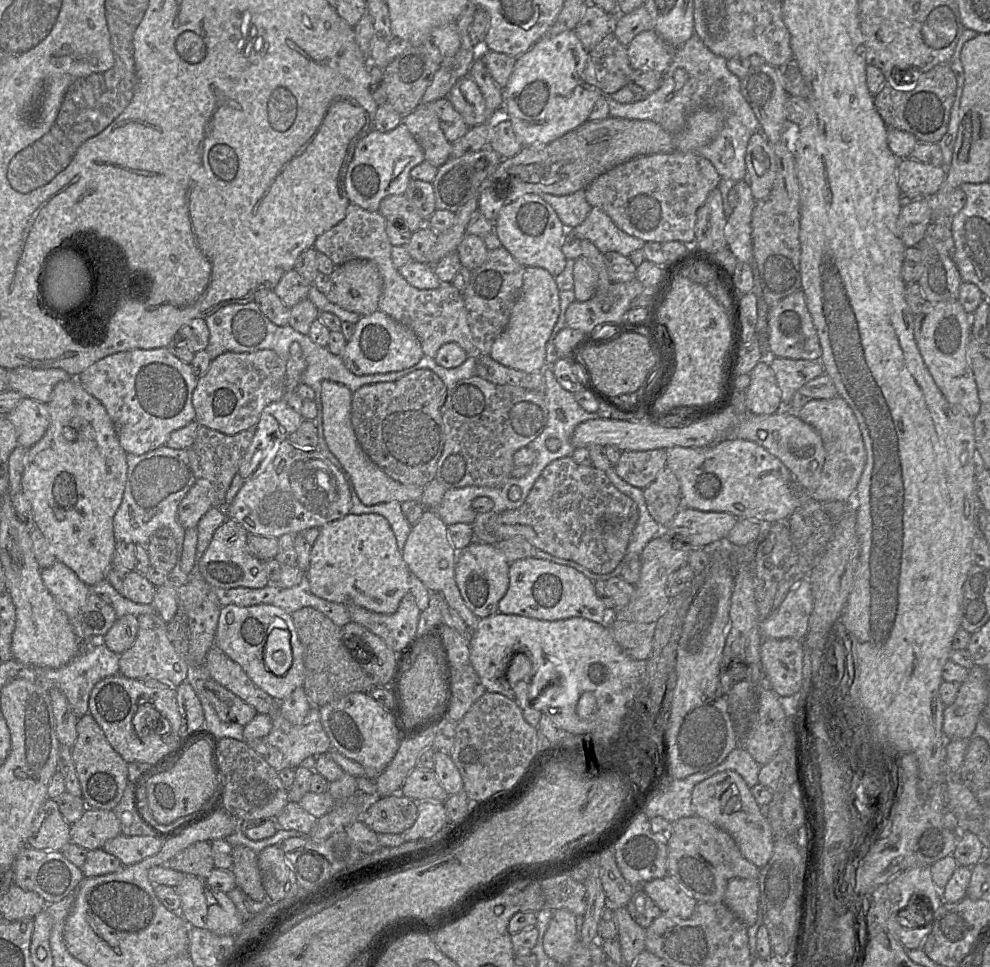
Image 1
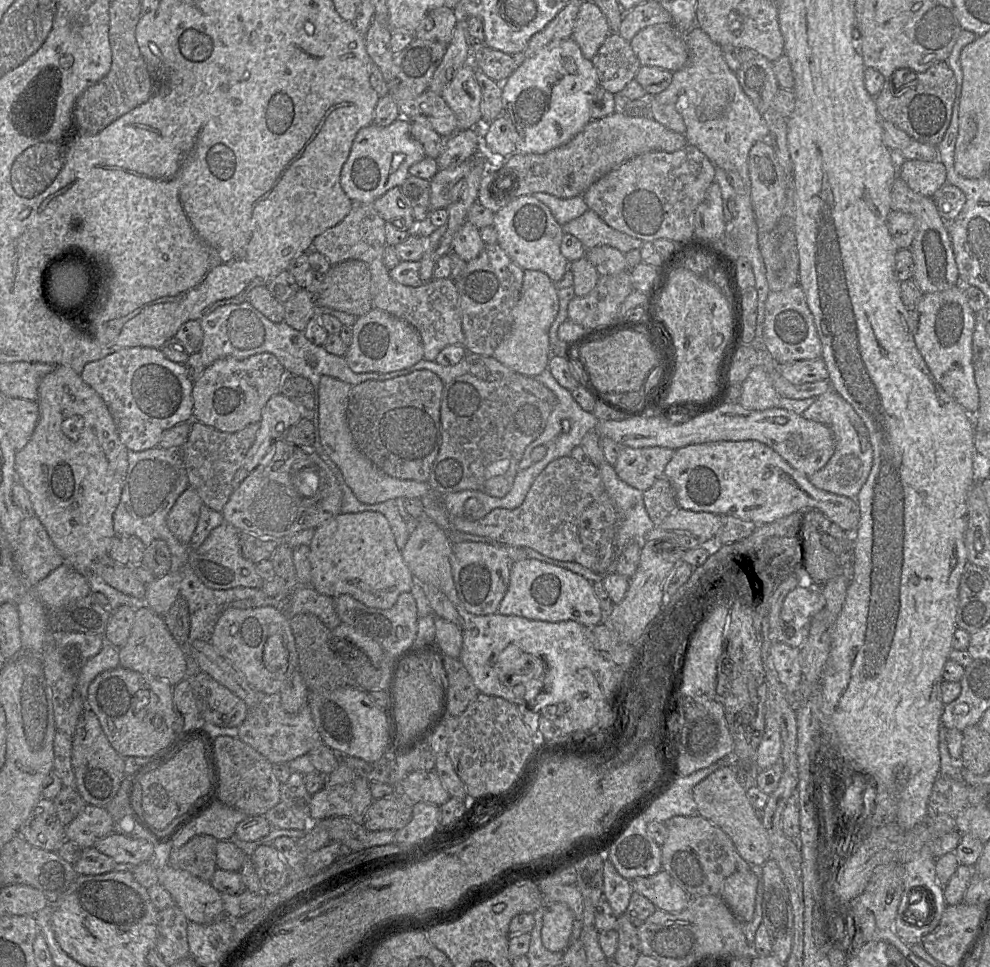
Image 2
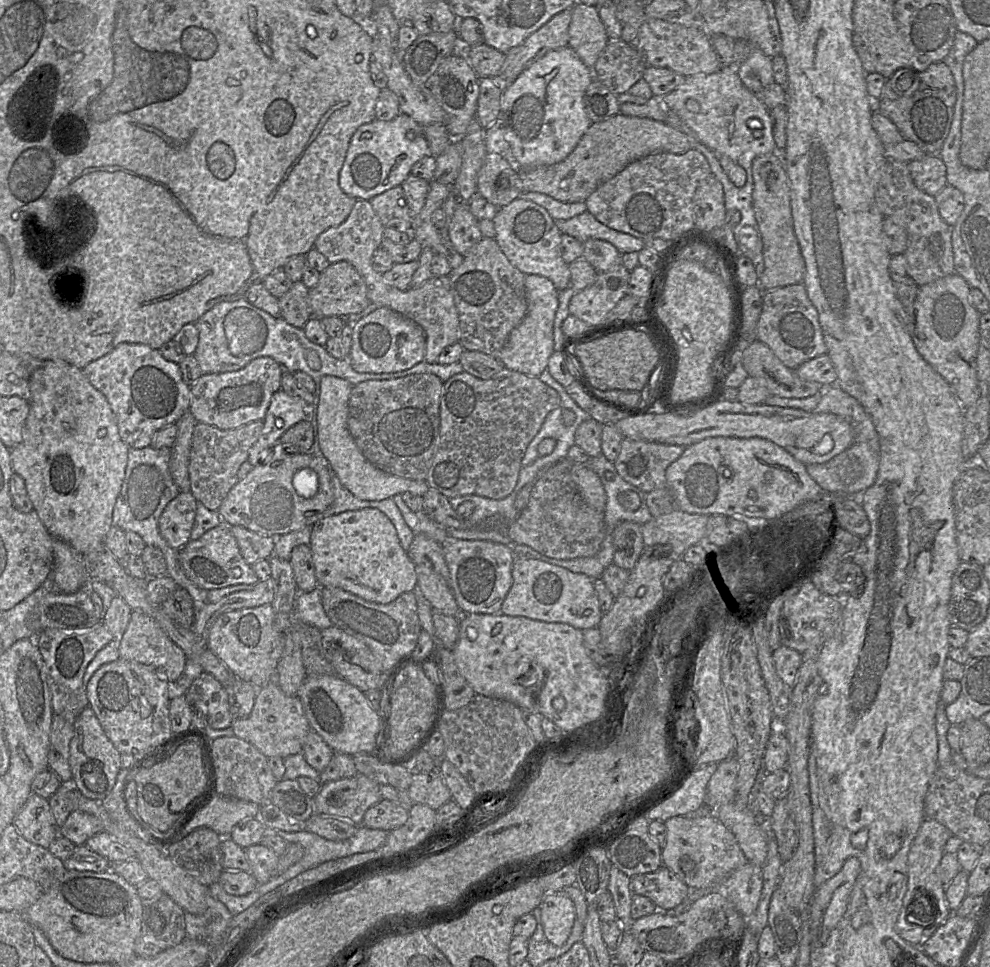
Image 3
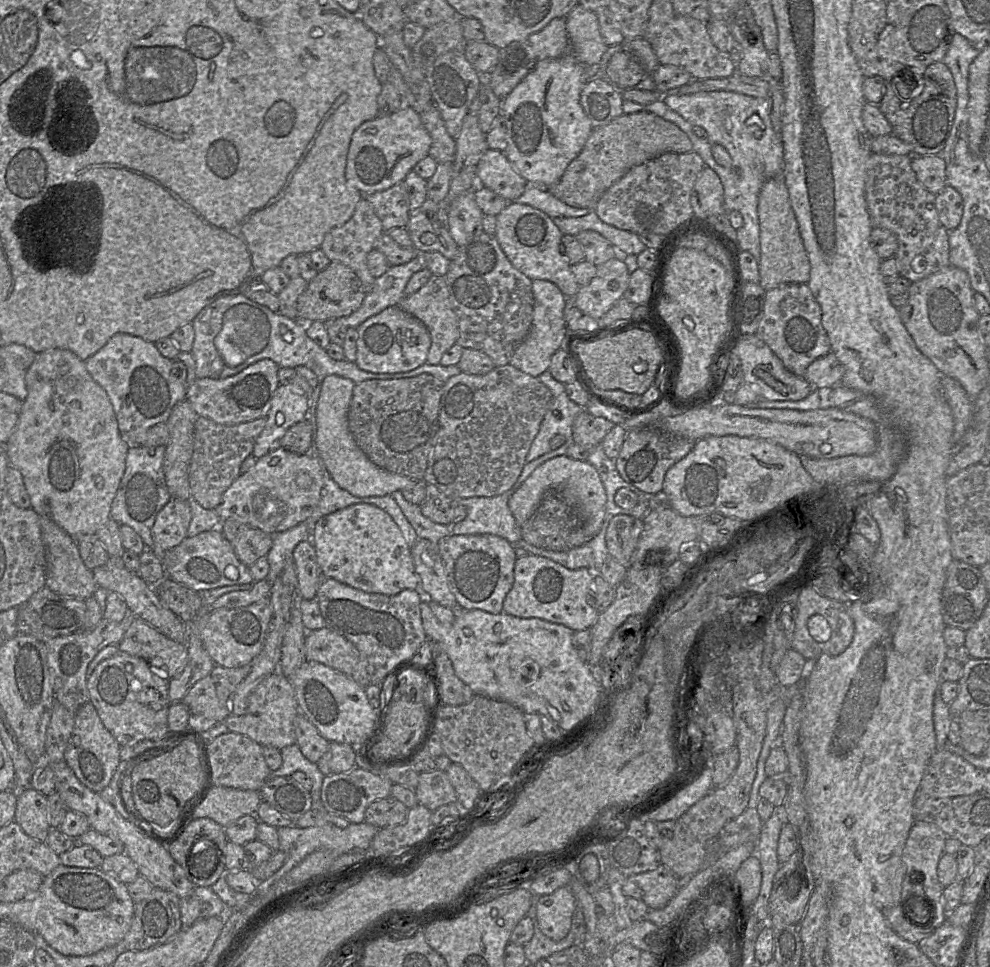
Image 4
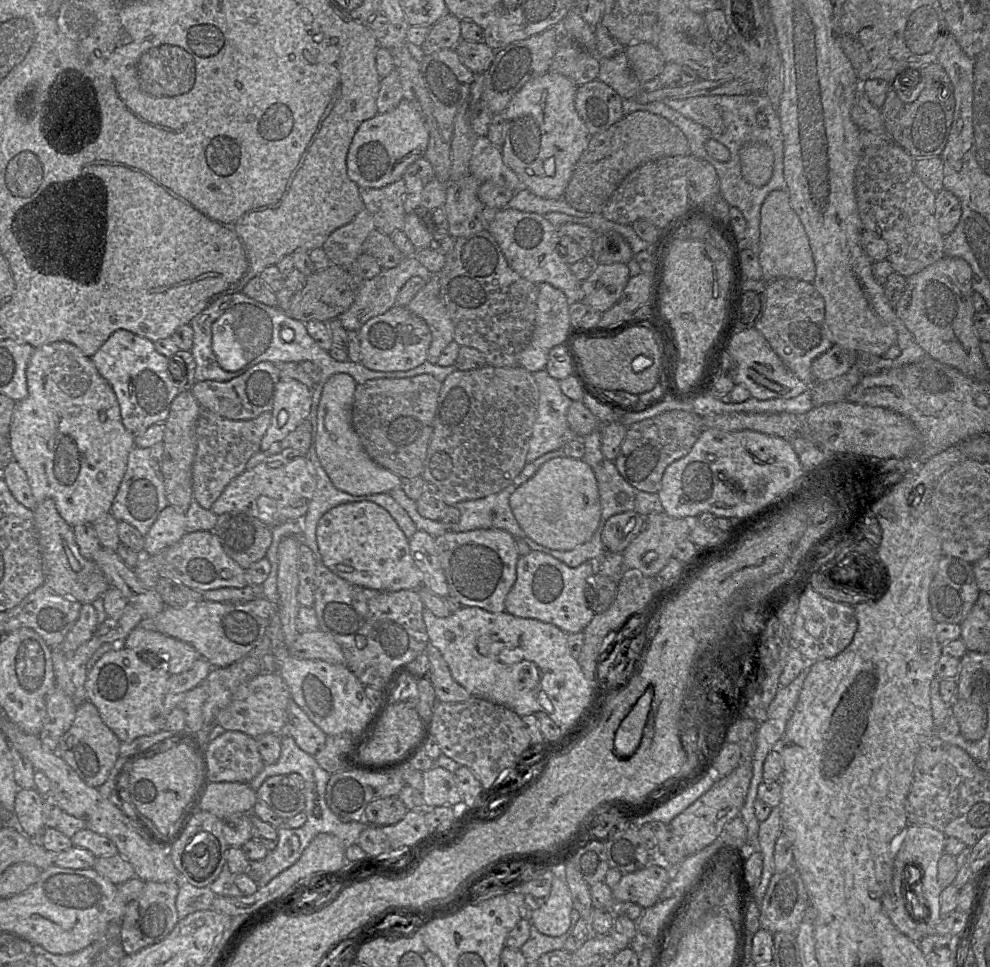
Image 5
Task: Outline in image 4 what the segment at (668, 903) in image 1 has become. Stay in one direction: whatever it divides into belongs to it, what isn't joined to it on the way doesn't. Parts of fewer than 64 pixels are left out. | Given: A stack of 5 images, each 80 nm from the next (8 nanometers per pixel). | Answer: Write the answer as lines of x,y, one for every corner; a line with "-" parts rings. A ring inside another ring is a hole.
663,864
653,870
626,877
625,897
643,901
649,909
662,909
676,895
680,880

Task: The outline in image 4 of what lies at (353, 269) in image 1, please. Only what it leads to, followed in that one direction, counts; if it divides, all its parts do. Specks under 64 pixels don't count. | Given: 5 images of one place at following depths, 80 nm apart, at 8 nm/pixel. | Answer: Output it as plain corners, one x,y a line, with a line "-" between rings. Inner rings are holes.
331,261
307,282
307,287
297,300
297,320
302,323
339,319
355,312
365,298
365,288
356,273
341,262

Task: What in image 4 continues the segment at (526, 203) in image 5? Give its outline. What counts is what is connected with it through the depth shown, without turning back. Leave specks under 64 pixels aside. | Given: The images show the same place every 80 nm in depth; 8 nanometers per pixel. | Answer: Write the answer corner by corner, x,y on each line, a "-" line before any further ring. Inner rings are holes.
528,185
524,193
514,202
537,208
551,219
557,217
581,217
590,212
588,208
575,208
552,195
548,188

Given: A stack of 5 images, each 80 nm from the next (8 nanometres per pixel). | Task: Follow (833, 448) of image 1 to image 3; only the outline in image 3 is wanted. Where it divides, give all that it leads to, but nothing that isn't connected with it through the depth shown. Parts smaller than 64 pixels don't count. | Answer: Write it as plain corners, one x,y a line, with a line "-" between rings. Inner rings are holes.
837,385
821,387
821,391
803,399
781,398
770,395
764,404
783,408
795,408
806,412
831,413
844,418
854,432
852,445
826,463
805,465
809,476
824,490
833,495
853,495
861,497
863,492
876,480
879,461
879,437
870,416
862,405

